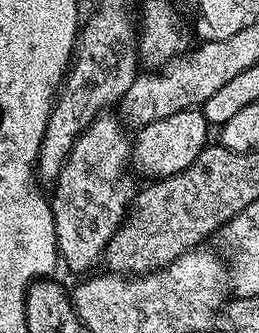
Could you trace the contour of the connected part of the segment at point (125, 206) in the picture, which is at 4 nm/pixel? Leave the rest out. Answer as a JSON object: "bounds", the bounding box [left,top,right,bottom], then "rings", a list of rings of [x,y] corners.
{"bounds":[51,115,134,273],"rings":[[[100,115],[83,130],[51,188],[57,251],[64,267],[66,264],[73,272],[88,273],[93,270],[88,268],[102,263],[105,248],[120,230],[134,203],[134,177],[128,176],[131,136],[126,125],[116,115],[111,115]]]}

